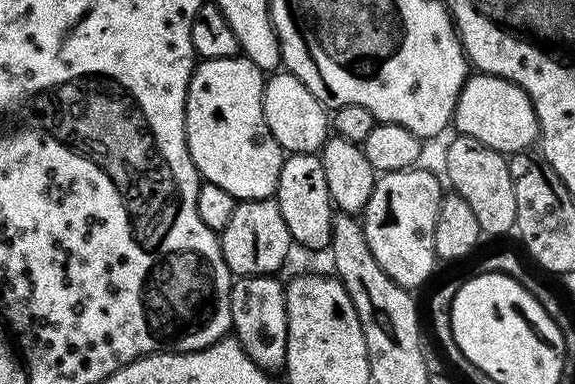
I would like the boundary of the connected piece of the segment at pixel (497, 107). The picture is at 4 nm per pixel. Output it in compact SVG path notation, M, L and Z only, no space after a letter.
M475 72L473 75L467 76L454 108L452 125L461 136L480 139L480 143L484 143L484 147L492 147L496 151L507 155L529 150L531 148L530 144L533 141L535 144L540 137L538 116L533 103L530 102L530 96L516 83L512 83L503 77L493 77L490 73Z

